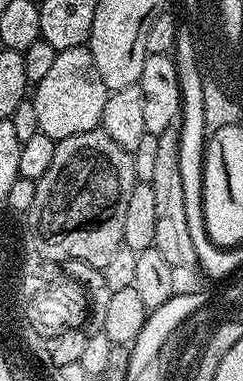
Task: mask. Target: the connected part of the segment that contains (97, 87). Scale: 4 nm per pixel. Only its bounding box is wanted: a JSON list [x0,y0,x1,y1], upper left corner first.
[33,45,108,142]

